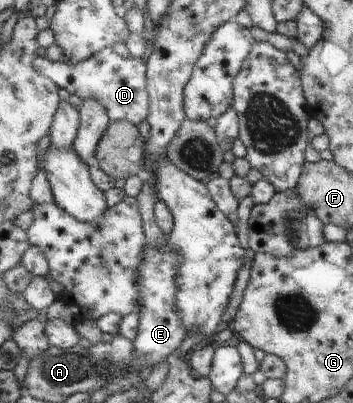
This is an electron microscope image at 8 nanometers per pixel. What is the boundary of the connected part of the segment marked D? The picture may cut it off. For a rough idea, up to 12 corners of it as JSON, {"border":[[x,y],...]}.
{"border":[[112,49],[33,68],[110,121],[149,116],[147,64]]}

